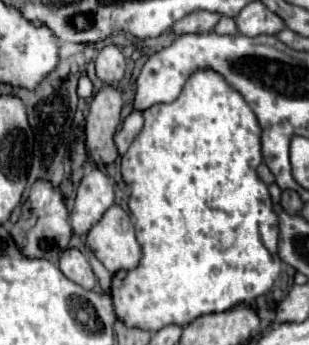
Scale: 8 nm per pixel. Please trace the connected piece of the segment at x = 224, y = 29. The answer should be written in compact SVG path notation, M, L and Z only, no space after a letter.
M222 17L218 21L218 25L214 27L214 31L220 33L220 35L236 35L238 27L236 27L236 21L232 17Z

